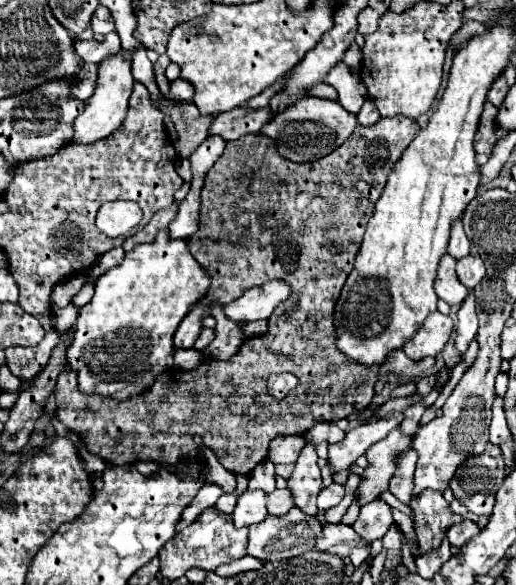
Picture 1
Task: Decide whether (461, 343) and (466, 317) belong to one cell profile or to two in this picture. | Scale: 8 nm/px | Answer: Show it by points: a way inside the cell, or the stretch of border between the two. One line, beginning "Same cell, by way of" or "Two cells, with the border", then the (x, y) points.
Same cell, by way of (466, 330)

